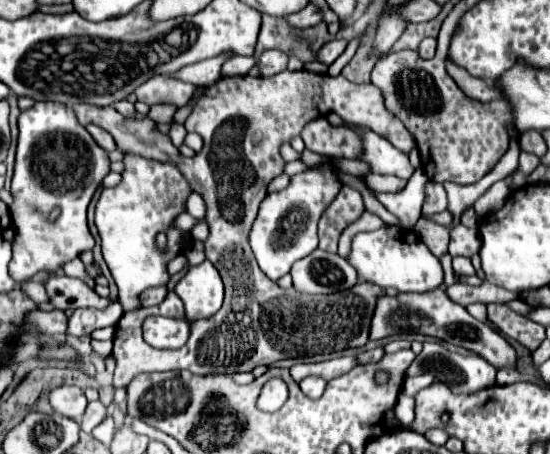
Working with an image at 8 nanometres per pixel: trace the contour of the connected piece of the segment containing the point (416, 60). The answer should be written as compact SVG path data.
M445 23L443 29L447 41L443 41L441 53L437 53L435 59L425 61L417 55L417 51L389 53L375 65L371 83L383 91L387 109L395 113L413 133L425 175L437 183L453 181L459 185L471 185L485 177L487 171L491 171L503 157L503 153L507 153L511 139L505 131L505 125L513 121L513 115L507 101L499 99L491 103L479 103L469 99L455 85L453 77L447 75L445 69L447 47L455 25L449 27L449 23Z

